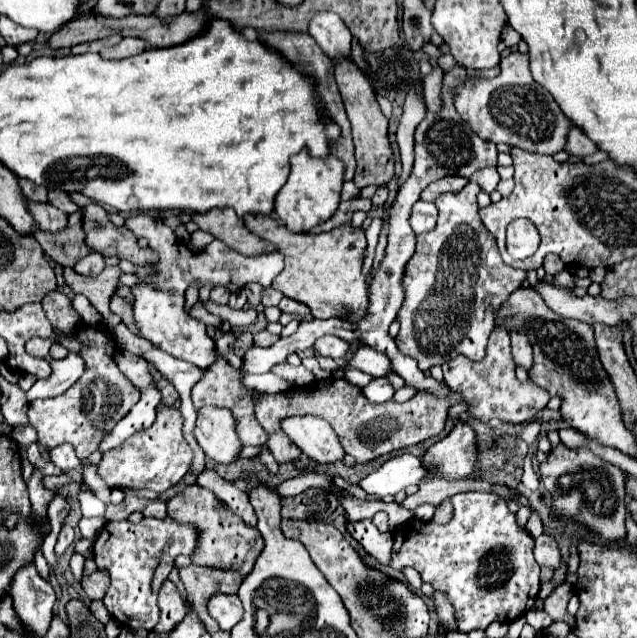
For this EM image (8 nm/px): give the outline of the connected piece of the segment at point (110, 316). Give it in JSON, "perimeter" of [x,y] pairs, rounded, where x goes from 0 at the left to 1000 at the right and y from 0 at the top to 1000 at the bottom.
{"perimeter":[[[100,418],[104,447],[113,450],[116,459],[132,462],[154,484],[154,491],[163,494],[160,506],[170,516],[179,516],[188,506],[188,497],[170,484],[173,459],[179,459],[179,447],[185,447],[188,428],[192,425],[185,418],[163,418],[157,431],[126,431],[116,428],[113,418]]]}

